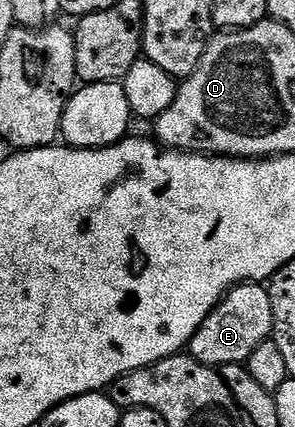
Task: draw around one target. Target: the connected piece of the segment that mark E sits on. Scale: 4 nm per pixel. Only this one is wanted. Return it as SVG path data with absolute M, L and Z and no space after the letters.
M239 283L232 287L221 304L199 325L191 337L187 351L195 361L208 367L228 369L244 364L273 333L273 314L268 286L259 283Z

